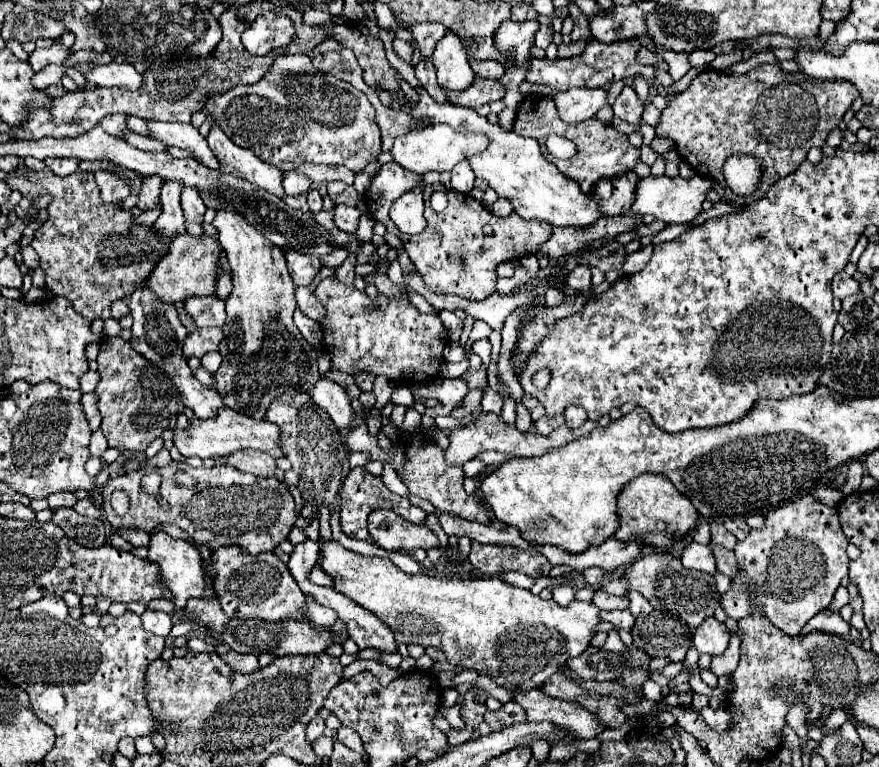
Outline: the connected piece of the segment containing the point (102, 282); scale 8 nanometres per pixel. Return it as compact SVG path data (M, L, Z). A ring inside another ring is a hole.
M15 171L7 175L7 183L11 189L17 189L23 193L23 197L37 197L51 193L53 201L49 203L49 219L41 225L41 229L35 233L31 247L39 253L39 267L45 271L45 285L65 299L69 299L79 315L83 315L89 321L95 319L109 319L109 307L117 299L125 299L131 295L153 271L155 259L167 251L167 247L159 241L159 237L153 233L153 227L133 225L133 215L129 211L121 211L119 205L105 205L101 203L99 189L95 183L93 173L75 171L67 177L57 177L55 173L47 171L29 171L29 179L17 177Z

